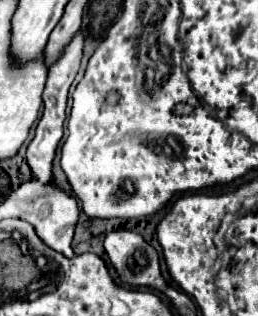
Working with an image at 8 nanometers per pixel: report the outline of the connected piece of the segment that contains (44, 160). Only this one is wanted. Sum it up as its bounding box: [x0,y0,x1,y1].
[27,30,85,182]

